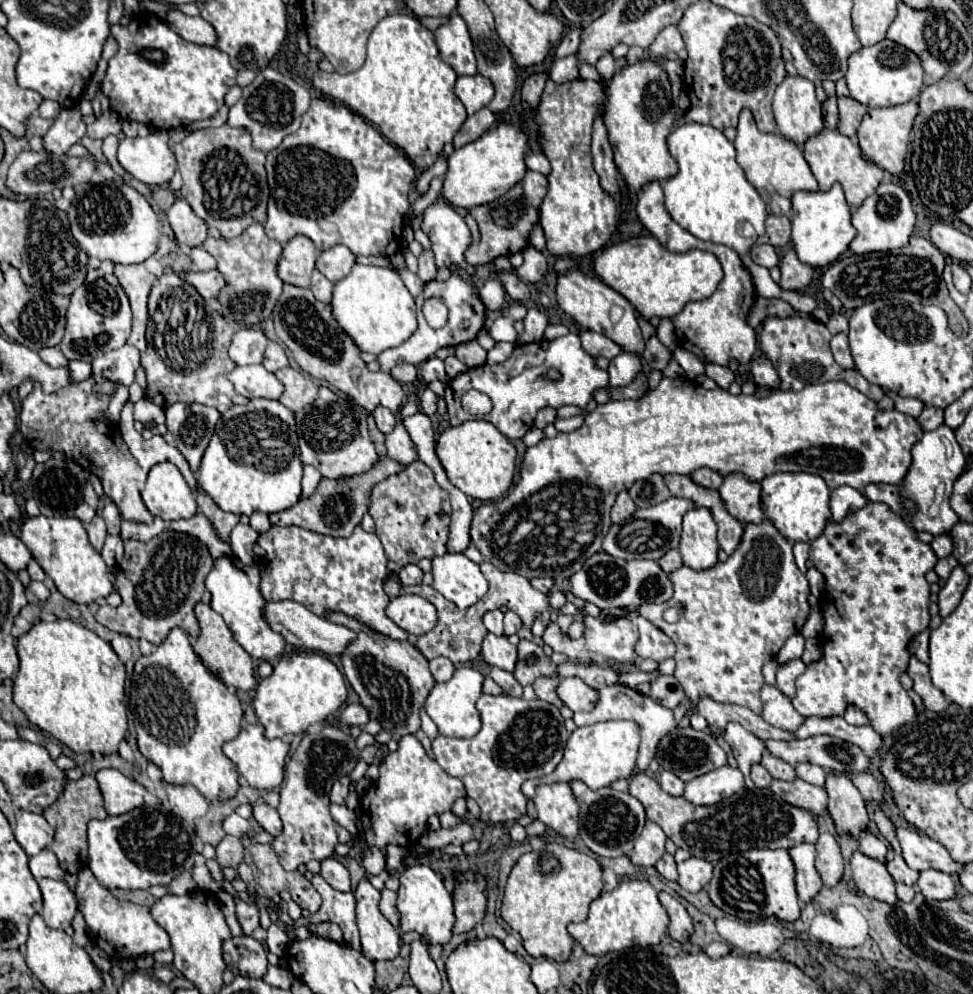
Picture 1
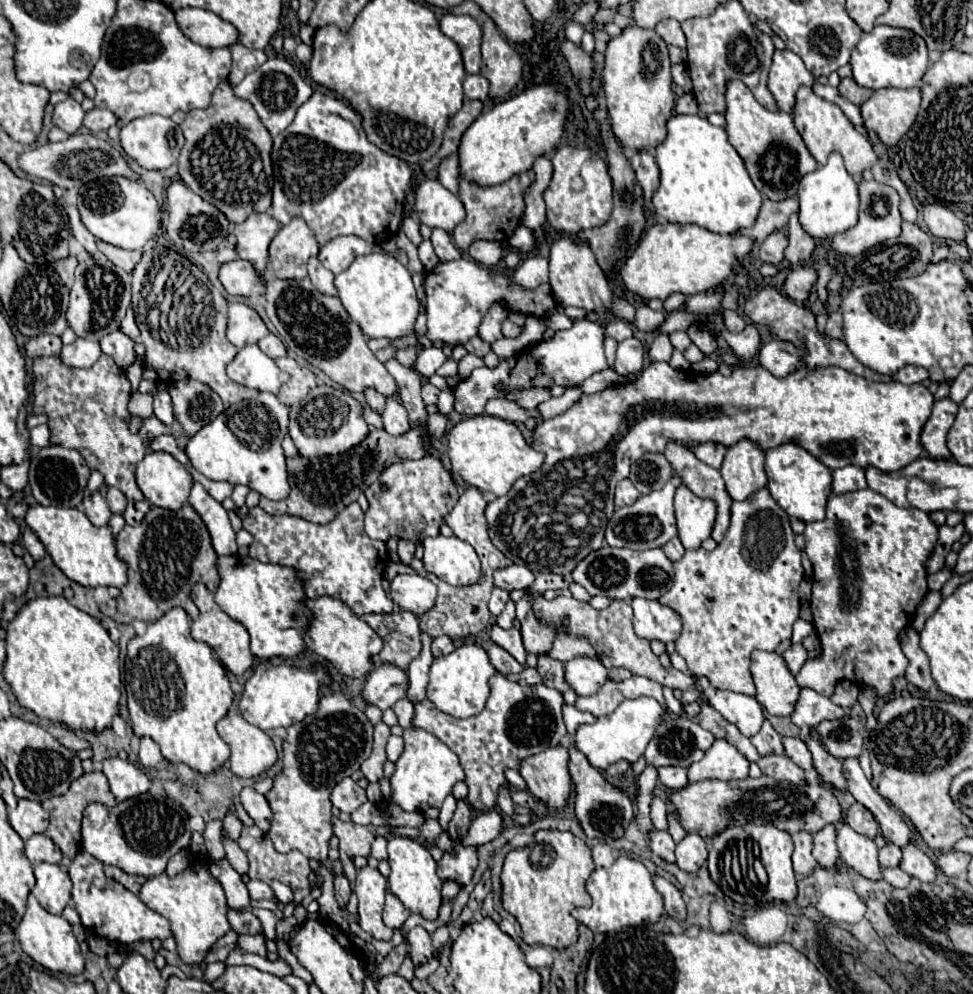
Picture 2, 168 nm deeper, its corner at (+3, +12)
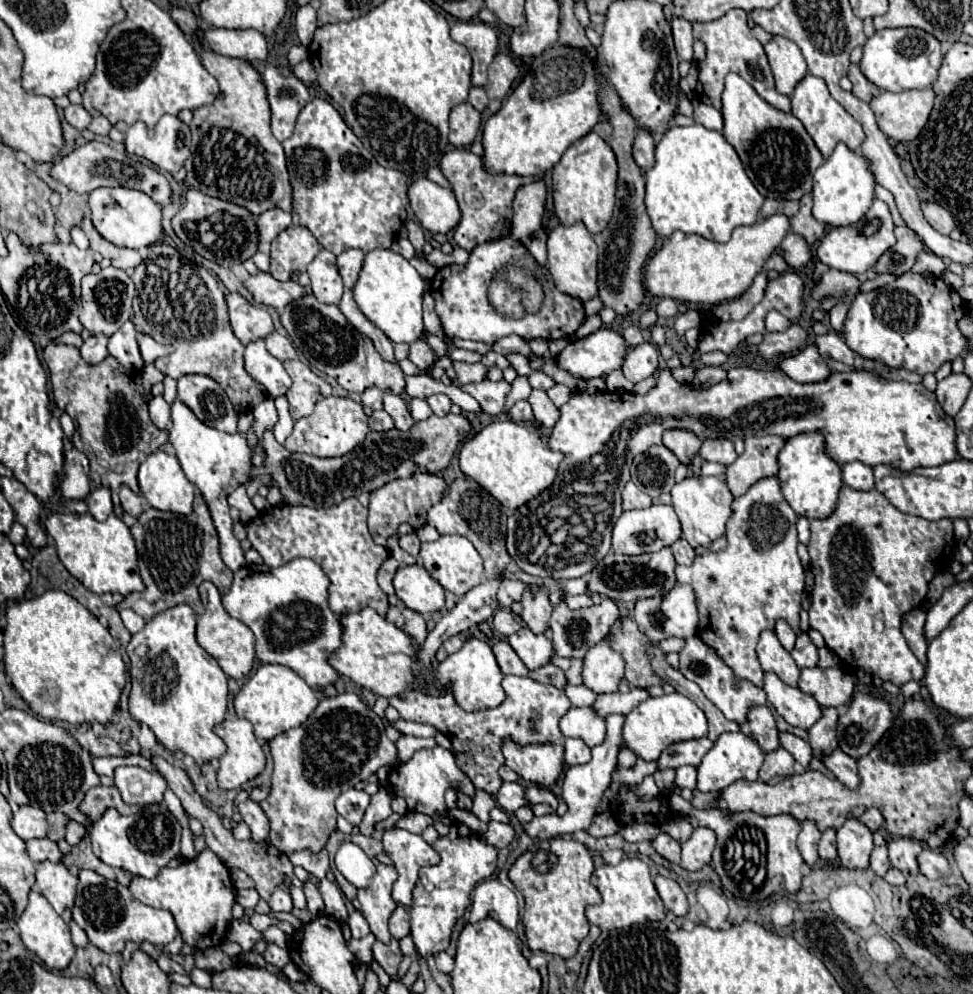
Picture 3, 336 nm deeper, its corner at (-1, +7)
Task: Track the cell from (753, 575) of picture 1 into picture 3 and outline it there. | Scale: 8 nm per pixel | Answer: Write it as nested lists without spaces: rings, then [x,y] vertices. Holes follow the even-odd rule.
[[[777,476],[761,478],[743,496],[733,502],[733,516],[727,522],[727,548],[717,554],[697,556],[691,566],[677,566],[677,582],[691,584],[697,592],[699,604],[699,626],[697,632],[707,646],[711,646],[723,662],[735,672],[737,680],[747,678],[761,686],[763,674],[757,674],[757,654],[755,646],[763,630],[773,630],[777,620],[787,620],[795,632],[799,630],[799,610],[801,594],[805,588],[803,566],[797,556],[797,514],[785,502]]]

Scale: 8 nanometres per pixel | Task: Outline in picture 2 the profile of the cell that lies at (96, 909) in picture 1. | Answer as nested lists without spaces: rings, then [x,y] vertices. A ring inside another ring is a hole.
[[[79,849],[77,857],[69,867],[69,877],[73,881],[73,893],[71,893],[73,907],[79,913],[85,929],[93,931],[95,935],[109,941],[117,941],[121,945],[131,945],[143,939],[163,941],[171,937],[169,921],[163,915],[149,909],[137,895],[127,891],[123,885],[107,879],[103,873],[103,865],[95,857],[91,857],[87,851]]]

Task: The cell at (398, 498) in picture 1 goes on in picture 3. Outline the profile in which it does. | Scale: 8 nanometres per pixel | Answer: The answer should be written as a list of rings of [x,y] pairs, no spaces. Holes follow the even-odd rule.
[[[413,474],[411,478],[405,478],[405,480],[397,478],[393,482],[387,482],[385,486],[371,492],[369,506],[367,506],[369,530],[389,538],[397,532],[399,524],[403,522],[409,522],[415,530],[421,528],[427,522],[427,510],[443,498],[445,488],[447,488],[447,482],[437,474]]]

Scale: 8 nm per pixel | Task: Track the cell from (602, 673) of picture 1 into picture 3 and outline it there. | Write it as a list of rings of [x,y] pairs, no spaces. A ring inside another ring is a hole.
[[[561,592],[561,602],[553,608],[551,614],[551,630],[553,630],[553,644],[555,644],[555,652],[559,656],[567,656],[567,658],[583,658],[587,654],[587,650],[591,646],[595,646],[599,640],[603,640],[611,626],[617,622],[619,618],[619,608],[611,598],[601,598],[601,604],[593,604],[589,608],[579,608],[579,610],[571,610],[565,604],[567,594]]]

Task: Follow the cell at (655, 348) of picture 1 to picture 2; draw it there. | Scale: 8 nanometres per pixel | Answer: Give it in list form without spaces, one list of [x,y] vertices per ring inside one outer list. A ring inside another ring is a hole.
[[[641,305],[641,307],[637,309],[637,315],[635,315],[635,327],[637,327],[639,331],[649,333],[649,331],[655,331],[657,325],[659,325],[663,319],[665,319],[665,313],[663,313],[663,311],[653,311],[653,309],[649,309],[647,305]]]

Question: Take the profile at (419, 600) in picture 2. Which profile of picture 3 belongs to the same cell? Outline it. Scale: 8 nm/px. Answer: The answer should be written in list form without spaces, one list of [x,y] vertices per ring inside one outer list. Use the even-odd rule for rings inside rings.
[[[419,564],[399,566],[393,586],[395,594],[405,602],[405,606],[423,616],[439,612],[445,606],[443,586]]]

